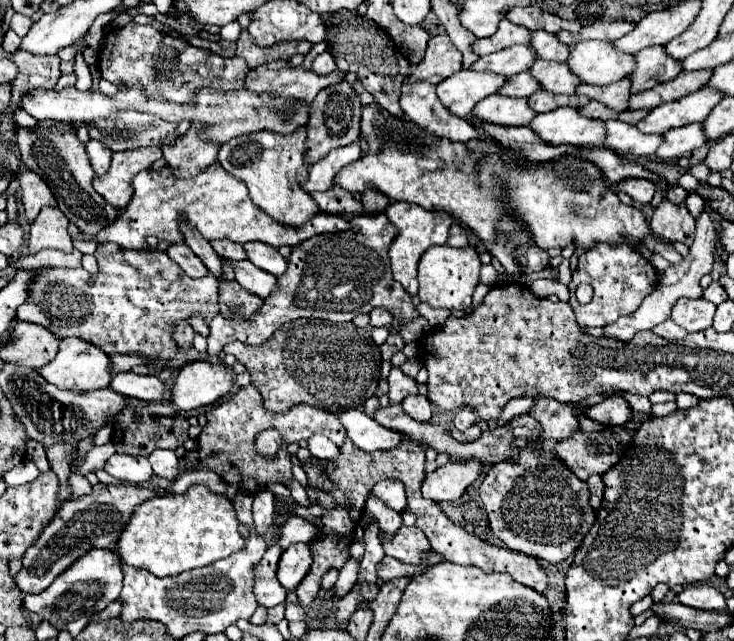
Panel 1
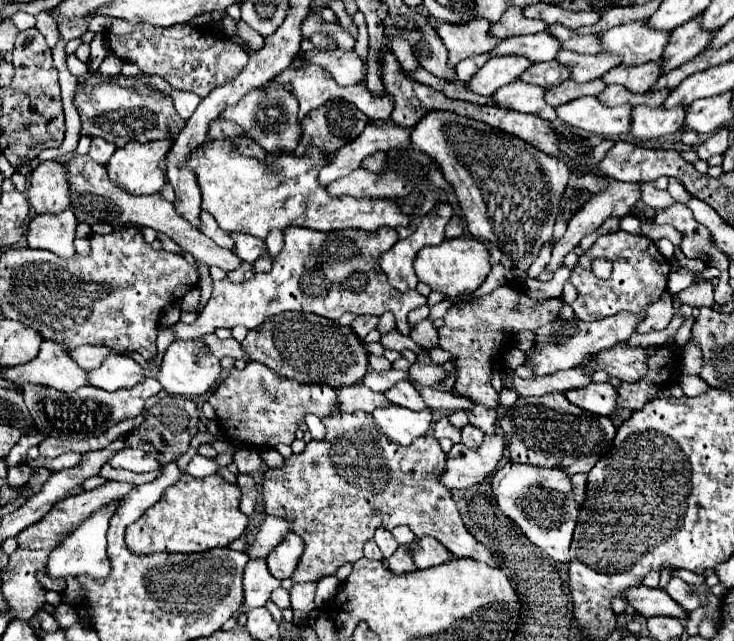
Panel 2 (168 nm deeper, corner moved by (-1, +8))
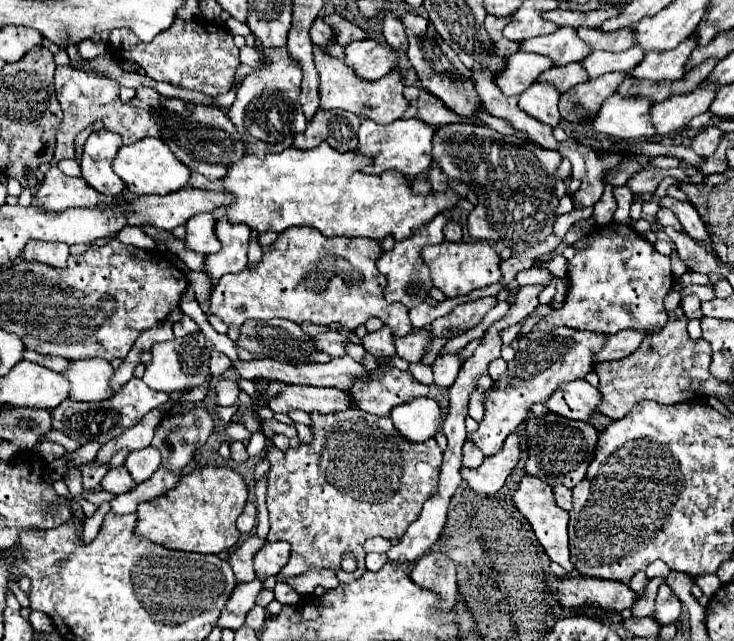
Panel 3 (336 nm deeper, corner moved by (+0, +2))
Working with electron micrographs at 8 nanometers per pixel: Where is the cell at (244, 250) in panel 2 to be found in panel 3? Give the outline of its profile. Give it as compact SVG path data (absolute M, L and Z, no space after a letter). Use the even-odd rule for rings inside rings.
M222 216L216 220L214 232L222 248L216 254L206 256L206 268L202 266L202 270L210 278L222 278L224 274L242 272L248 264L250 228L242 224L226 222L226 216Z

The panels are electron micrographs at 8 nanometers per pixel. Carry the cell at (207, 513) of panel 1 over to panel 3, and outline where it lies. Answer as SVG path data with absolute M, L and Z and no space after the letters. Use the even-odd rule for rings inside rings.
M202 466L182 476L176 488L138 506L136 534L170 550L220 554L238 542L240 532L236 520L246 502L248 486L238 472L224 466Z

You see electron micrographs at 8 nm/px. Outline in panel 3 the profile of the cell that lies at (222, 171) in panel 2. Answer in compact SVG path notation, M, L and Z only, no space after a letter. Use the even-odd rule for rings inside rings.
M320 144L312 150L298 150L286 148L278 154L266 154L258 158L254 154L246 154L228 168L224 178L224 188L236 196L236 202L222 210L230 222L246 224L252 230L262 232L284 232L292 226L308 226L320 230L324 236L364 236L376 242L382 242L386 236L392 236L396 242L414 234L418 226L432 220L436 214L444 210L452 210L460 196L456 192L442 192L442 194L414 194L410 180L394 170L386 170L378 176L364 174L362 166L370 166L370 158L358 152L338 152L326 144Z

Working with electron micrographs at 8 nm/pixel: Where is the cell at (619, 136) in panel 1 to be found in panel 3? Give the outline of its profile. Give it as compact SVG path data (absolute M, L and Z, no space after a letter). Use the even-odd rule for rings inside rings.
M702 82L692 92L674 94L666 102L656 104L652 108L652 122L656 126L656 134L666 136L670 132L684 130L694 116L710 108L710 102L714 100L716 92L718 92L716 84Z

